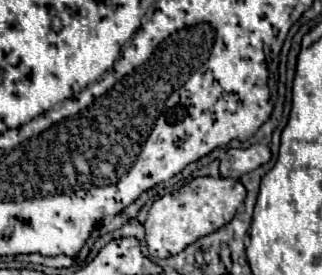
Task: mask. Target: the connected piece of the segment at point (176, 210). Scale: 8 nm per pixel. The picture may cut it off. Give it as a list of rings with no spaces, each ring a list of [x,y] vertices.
[[[196,177],[182,185],[178,191],[166,193],[152,203],[146,217],[146,243],[150,255],[170,257],[180,253],[186,245],[226,225],[236,209],[244,203],[246,189],[238,179],[232,177]]]

